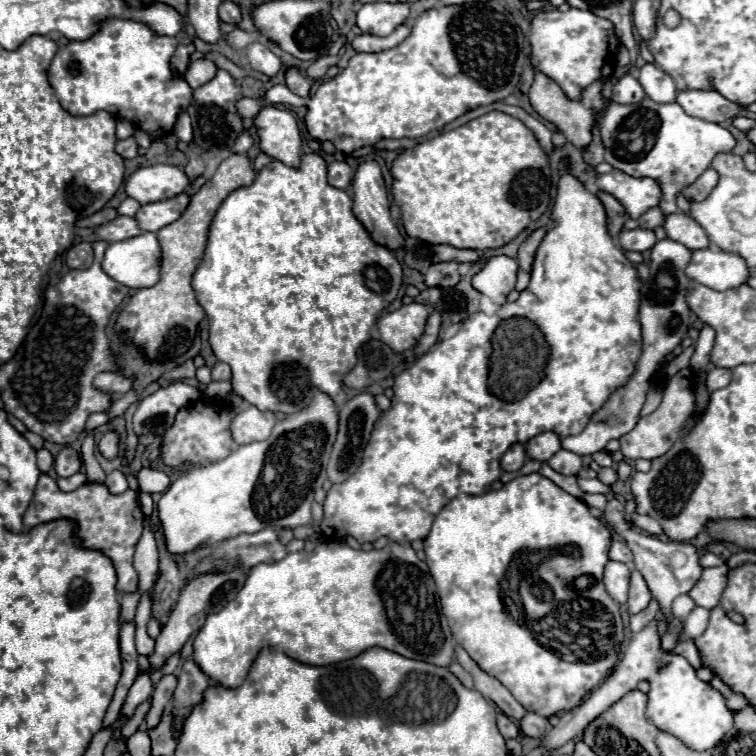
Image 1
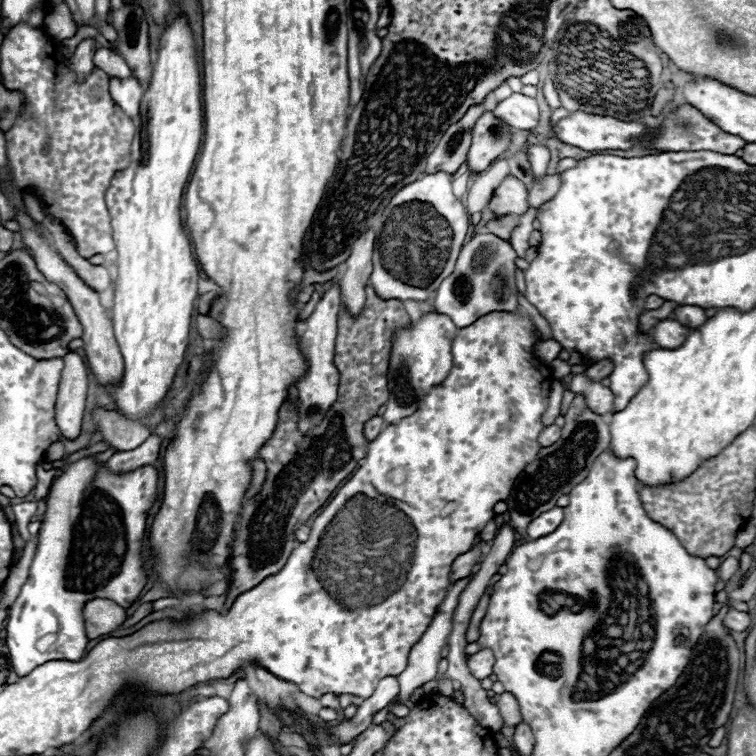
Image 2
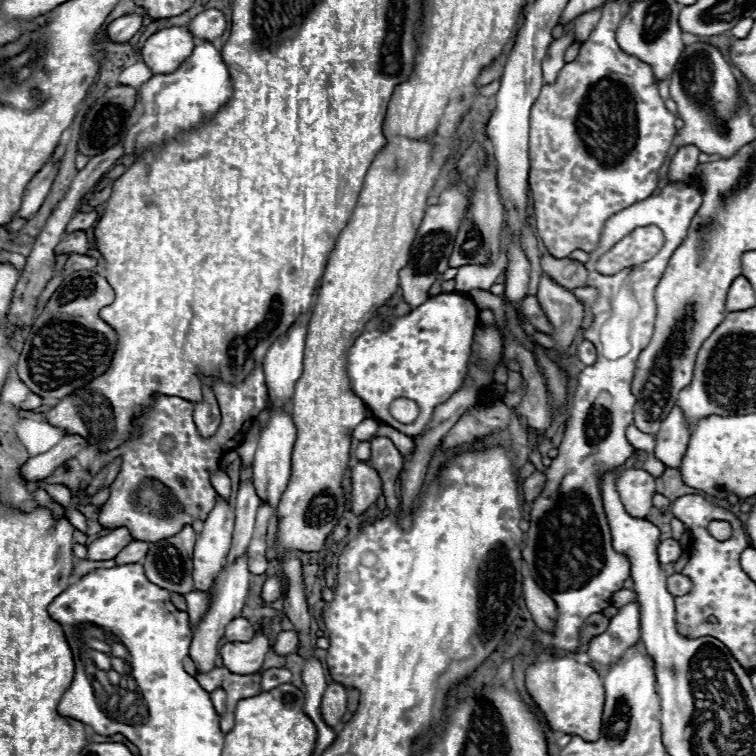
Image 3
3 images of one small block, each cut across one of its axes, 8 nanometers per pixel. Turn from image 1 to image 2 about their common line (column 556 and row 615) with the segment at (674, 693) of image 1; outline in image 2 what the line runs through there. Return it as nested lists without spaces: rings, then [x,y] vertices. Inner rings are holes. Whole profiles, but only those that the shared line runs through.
[[[728,610],[726,616],[722,618],[722,624],[726,628],[732,628],[734,632],[744,632],[750,628],[750,616],[746,612],[738,612],[738,610]]]

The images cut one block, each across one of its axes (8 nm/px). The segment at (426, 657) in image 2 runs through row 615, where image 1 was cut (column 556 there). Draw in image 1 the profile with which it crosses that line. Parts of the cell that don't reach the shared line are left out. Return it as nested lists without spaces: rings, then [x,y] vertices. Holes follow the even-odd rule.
[[[542,432],[526,442],[526,456],[530,460],[548,462],[560,448],[560,436],[556,436],[554,432]]]

